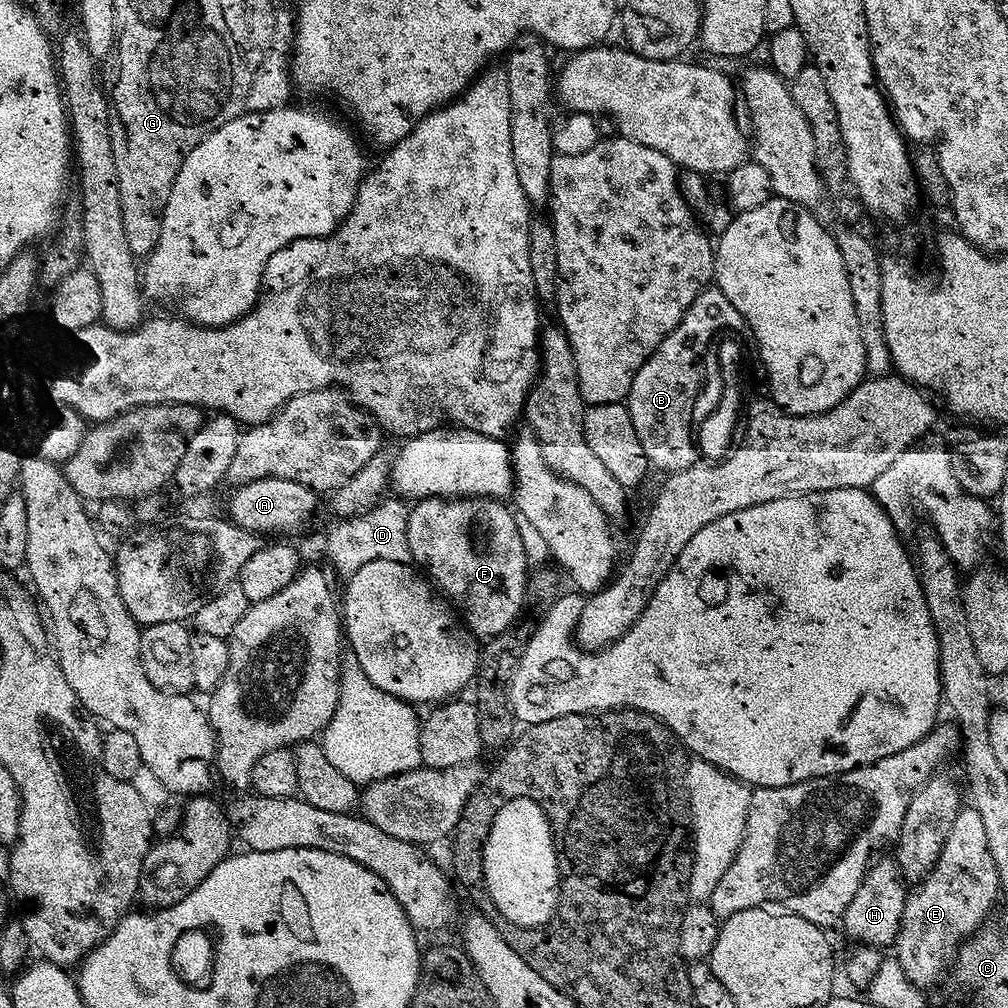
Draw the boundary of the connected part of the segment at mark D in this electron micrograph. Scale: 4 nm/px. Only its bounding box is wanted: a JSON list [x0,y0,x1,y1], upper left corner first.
[326,498,413,578]

